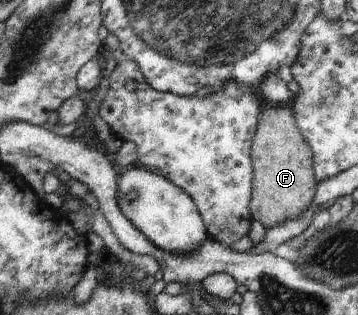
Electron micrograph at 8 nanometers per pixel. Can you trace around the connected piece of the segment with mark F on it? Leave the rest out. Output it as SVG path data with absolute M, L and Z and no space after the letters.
M270 105L259 112L251 140L250 158L252 165L252 192L248 208L252 220L260 222L267 229L271 226L279 225L286 219L295 219L311 203L317 180L313 175L310 147L301 137L289 106Z

